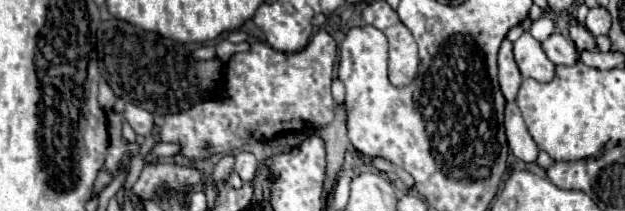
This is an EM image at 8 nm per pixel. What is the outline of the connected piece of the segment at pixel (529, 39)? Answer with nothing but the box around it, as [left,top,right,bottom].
[515,18,555,82]

